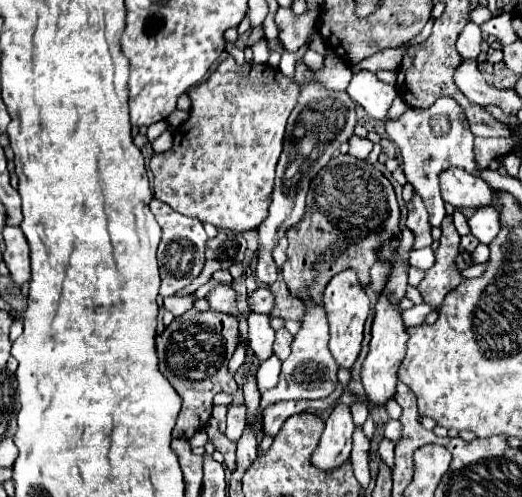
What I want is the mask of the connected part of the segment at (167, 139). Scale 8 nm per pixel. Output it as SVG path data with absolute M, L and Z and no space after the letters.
M169 125L165 131L163 131L163 135L161 137L157 137L155 141L153 141L153 151L155 153L163 153L163 151L167 151L169 147L171 147L171 135L173 135L173 127Z

